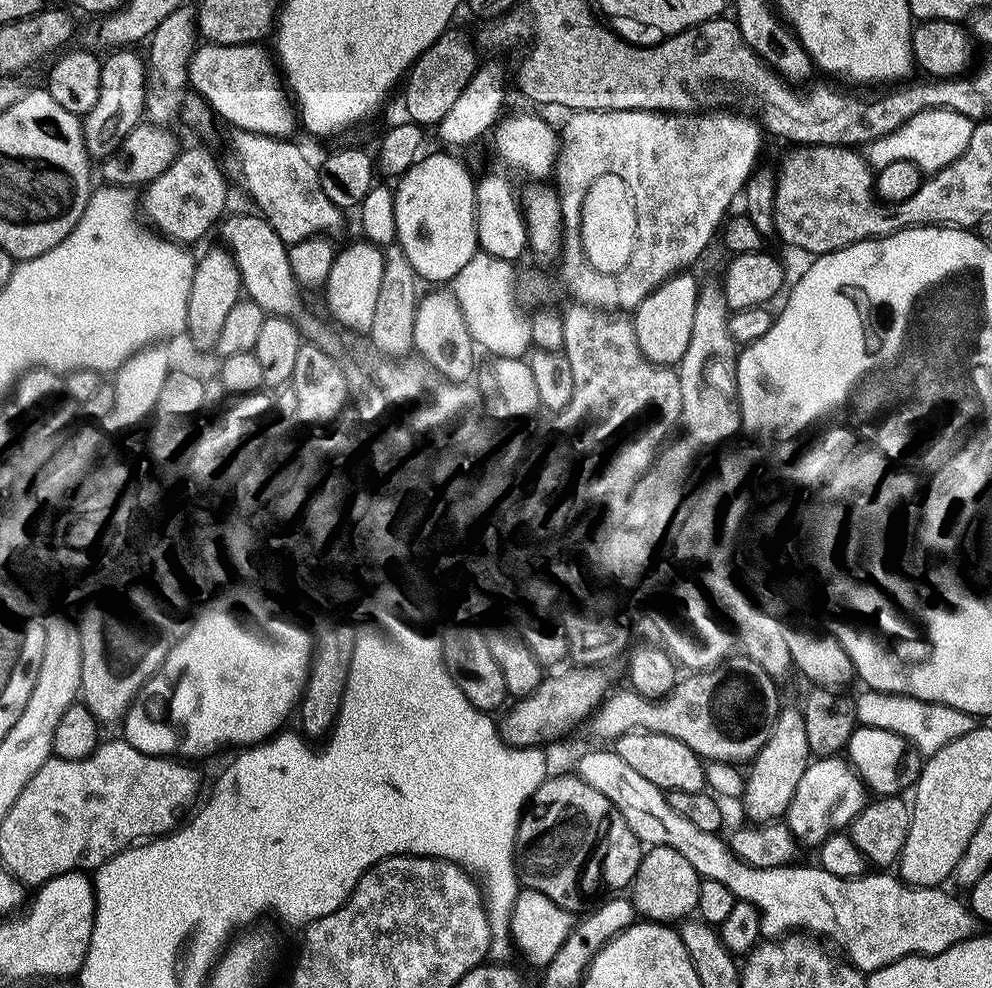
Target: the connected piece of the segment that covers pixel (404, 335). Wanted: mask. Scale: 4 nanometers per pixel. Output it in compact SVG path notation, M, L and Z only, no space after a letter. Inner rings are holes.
M390 242L390 245L383 247L384 262L381 289L378 290L377 307L374 309L373 321L368 331L373 346L382 354L381 357L399 359L401 356L409 355L413 351L413 332L415 312L418 301L418 293L416 294L416 284L418 285L418 277L410 266L409 259L402 252L400 244Z

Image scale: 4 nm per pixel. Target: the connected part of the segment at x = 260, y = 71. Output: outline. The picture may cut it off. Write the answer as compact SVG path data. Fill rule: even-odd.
M201 43L192 53L188 64L191 89L205 101L233 129L263 136L291 137L298 128L298 112L294 101L278 71L275 59L259 43L225 44ZM269 56L269 57L268 57ZM277 72L277 73L276 73Z

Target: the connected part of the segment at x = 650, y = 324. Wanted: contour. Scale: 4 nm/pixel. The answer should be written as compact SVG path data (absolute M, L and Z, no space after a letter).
M673 274L634 309L638 346L655 364L679 365L686 346L690 346L690 326L694 326L694 306L698 280L692 274Z

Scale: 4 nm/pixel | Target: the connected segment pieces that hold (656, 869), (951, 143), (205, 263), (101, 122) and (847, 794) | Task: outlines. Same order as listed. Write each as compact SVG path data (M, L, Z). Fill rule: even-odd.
M652 846L640 857L636 877L630 885L630 899L645 921L680 922L696 912L701 879L678 850L670 846Z
M928 108L906 120L898 129L871 140L865 145L864 156L876 170L888 166L891 162L912 161L919 166L921 172L935 174L965 152L975 125L975 121L958 111L949 108Z
M217 246L204 252L195 261L190 286L190 302L186 306L186 336L192 339L196 348L204 352L212 352L218 342L218 334L222 334L222 326L230 310L242 298L242 287L239 268L232 253L224 246Z
M135 47L118 48L109 51L100 65L100 89L98 102L82 117L84 141L89 157L93 161L102 162L118 146L122 146L122 138L130 134L145 119L144 99L148 93L146 83L146 60L136 53Z
M839 755L816 758L809 763L806 774L802 774L802 779L798 781L798 790L794 790L794 798L786 813L786 823L797 841L803 845L819 846L828 836L847 829L853 818L864 809L865 803L864 781L847 759Z

